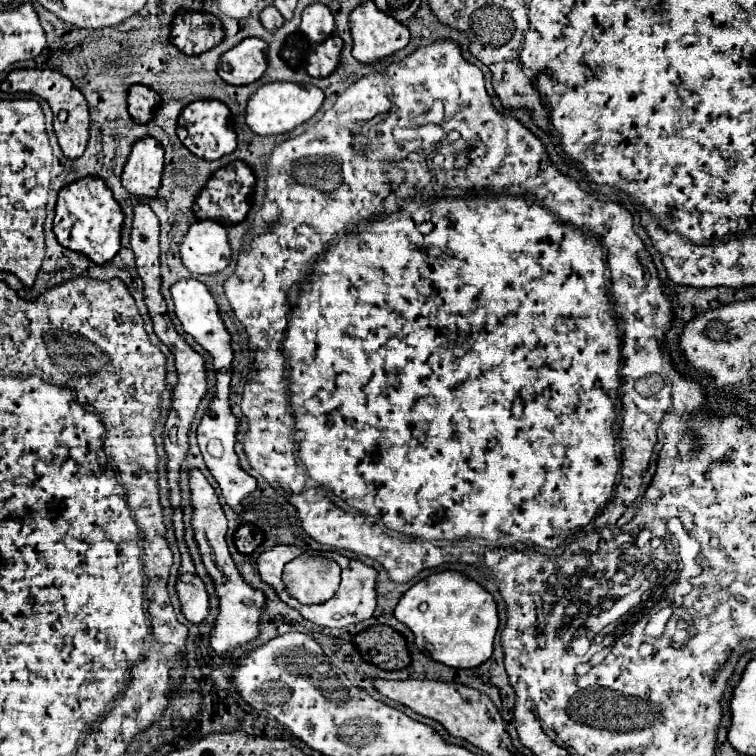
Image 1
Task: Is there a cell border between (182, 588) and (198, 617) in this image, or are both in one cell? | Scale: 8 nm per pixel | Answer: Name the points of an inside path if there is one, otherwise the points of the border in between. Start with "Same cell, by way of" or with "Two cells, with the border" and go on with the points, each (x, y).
Same cell, by way of (198, 599)

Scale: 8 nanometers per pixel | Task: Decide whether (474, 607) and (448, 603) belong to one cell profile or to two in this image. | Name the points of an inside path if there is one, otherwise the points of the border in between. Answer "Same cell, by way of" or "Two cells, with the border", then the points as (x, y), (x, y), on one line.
Same cell, by way of (464, 599)

